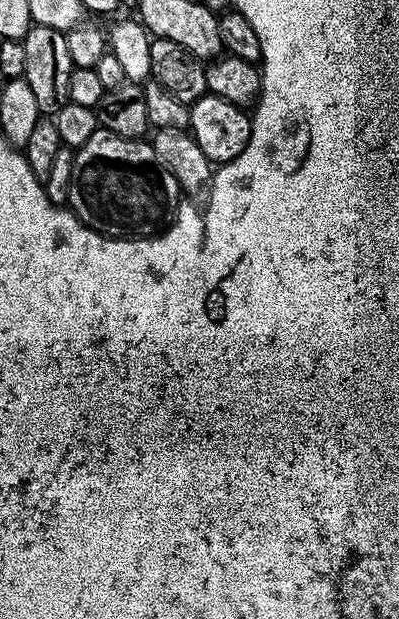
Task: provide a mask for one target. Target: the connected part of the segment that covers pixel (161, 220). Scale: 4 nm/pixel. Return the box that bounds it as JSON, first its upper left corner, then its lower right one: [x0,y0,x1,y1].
[68,129,180,239]

